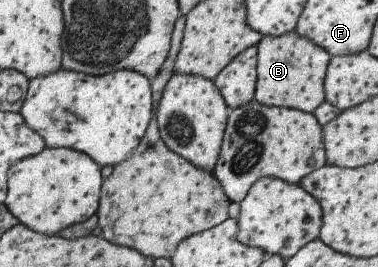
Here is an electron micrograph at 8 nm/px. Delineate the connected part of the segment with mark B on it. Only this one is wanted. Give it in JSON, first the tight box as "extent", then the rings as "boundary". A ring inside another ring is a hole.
{"extent":[254,30,331,113],"boundary":[[[295,30],[281,36],[263,36],[258,47],[258,80],[254,99],[264,106],[279,106],[281,108],[295,108],[304,112],[313,113],[316,107],[326,101],[324,92],[324,78],[326,69],[331,59],[328,51],[313,43],[310,39],[299,35]]]}

